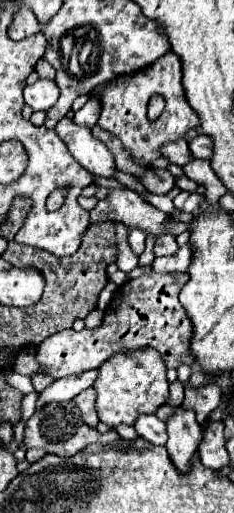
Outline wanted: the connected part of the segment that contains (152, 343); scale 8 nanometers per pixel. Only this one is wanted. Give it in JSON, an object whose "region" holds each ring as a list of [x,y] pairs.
{"region":[[[143,274],[135,280],[125,282],[115,290],[105,318],[99,328],[81,332],[65,330],[47,338],[37,348],[37,362],[43,366],[45,374],[53,378],[63,378],[71,374],[81,374],[91,368],[99,368],[105,360],[119,352],[153,348],[161,354],[167,368],[179,368],[179,364],[191,366],[195,356],[191,356],[191,320],[179,302],[179,290],[189,280],[187,274]]]}

